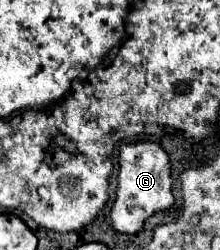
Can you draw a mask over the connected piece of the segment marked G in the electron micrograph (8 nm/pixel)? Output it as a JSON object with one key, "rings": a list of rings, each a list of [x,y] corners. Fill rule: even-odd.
{"rings":[[[135,142],[135,144],[121,144],[119,154],[119,186],[117,198],[111,208],[113,228],[125,234],[137,234],[145,220],[151,218],[155,212],[167,210],[173,206],[173,178],[171,178],[171,162],[167,152],[155,142]]]}

